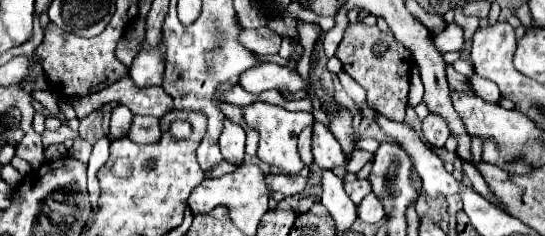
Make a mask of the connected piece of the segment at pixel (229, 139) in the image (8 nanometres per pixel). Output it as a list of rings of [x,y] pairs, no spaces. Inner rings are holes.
[[[225,120],[225,128],[223,134],[219,138],[219,146],[221,146],[221,154],[223,160],[239,166],[243,164],[245,158],[245,130],[229,120]]]

